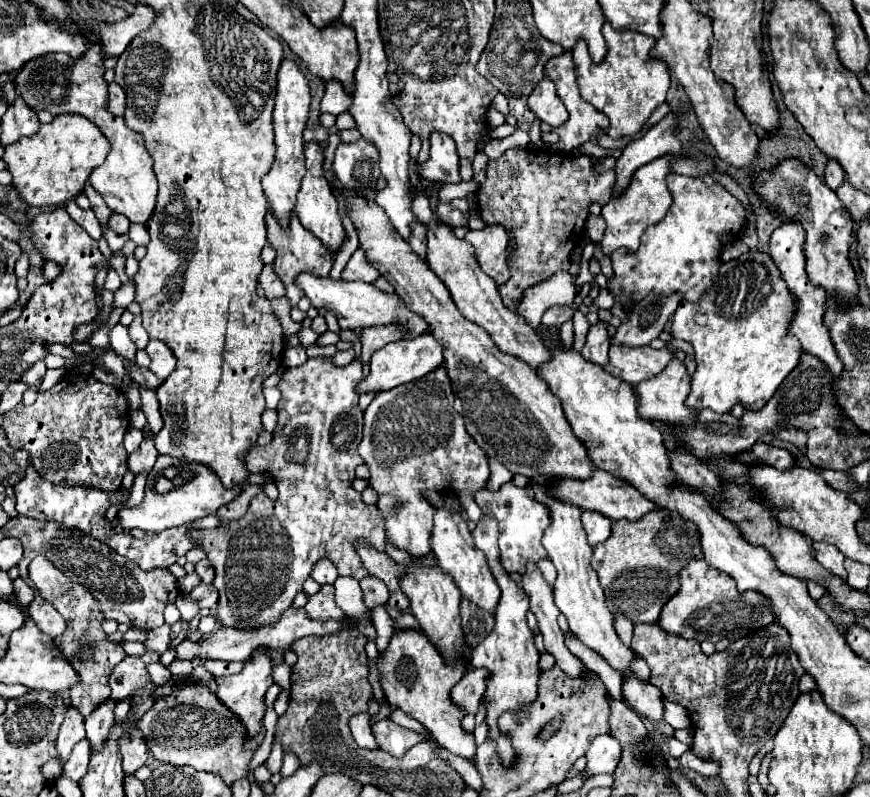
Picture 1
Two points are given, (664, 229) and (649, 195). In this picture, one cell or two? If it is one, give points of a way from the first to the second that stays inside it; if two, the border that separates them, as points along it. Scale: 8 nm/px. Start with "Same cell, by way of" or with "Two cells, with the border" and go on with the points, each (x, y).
Two cells, with the border (632, 252), (639, 248), (643, 232), (648, 227), (655, 225), (659, 220), (662, 220), (671, 207), (672, 194), (669, 192), (666, 177), (672, 171)

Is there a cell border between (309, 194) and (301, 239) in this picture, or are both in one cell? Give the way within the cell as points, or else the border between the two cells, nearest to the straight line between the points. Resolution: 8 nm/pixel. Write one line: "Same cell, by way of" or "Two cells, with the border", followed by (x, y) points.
Two cells, with the border (295, 214), (298, 215), (303, 228), (311, 232), (313, 236), (316, 236), (332, 257)

